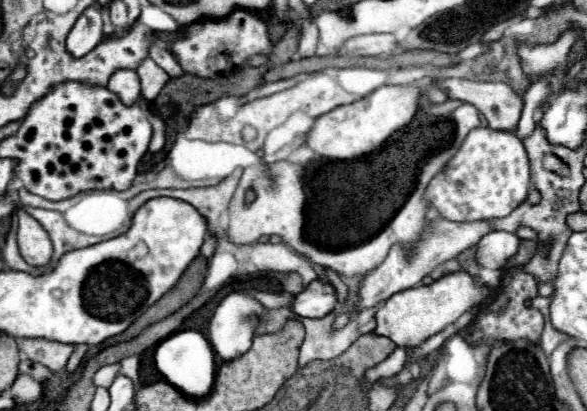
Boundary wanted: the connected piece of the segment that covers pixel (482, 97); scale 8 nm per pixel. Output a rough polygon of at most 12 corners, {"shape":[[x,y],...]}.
{"shape":[[445,79],[451,99],[475,105],[491,129],[513,131],[523,99],[501,81]]}

